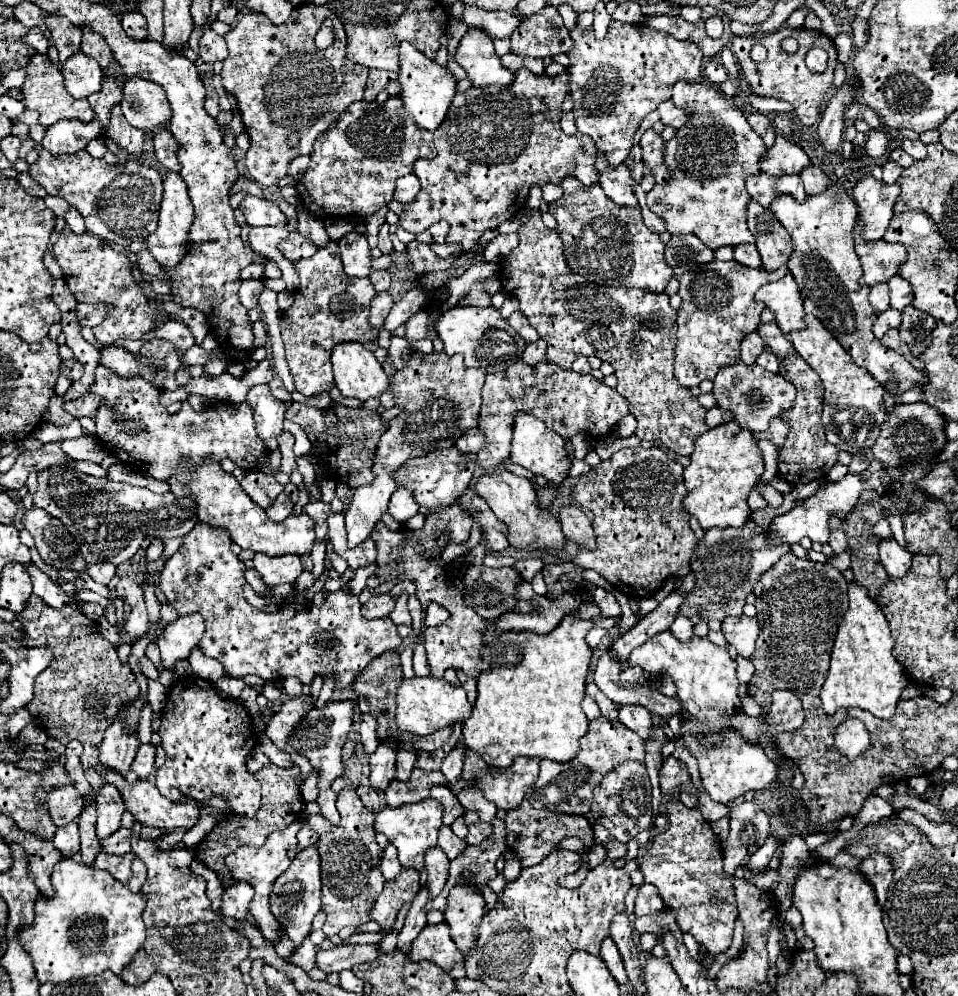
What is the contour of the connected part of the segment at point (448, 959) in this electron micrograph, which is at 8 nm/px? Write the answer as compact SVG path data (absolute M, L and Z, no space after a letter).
M446 922L424 926L410 946L408 960L430 960L446 970L446 974L450 974L454 980L466 976L464 958L450 936L450 926Z

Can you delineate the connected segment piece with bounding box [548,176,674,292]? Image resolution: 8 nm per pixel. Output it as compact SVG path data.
M574 176L564 178L560 186L564 196L558 202L550 202L548 212L558 222L556 232L564 242L566 262L596 284L662 292L674 274L664 262L664 244L660 236L642 222L642 210L618 206L606 198L598 184L584 186Z

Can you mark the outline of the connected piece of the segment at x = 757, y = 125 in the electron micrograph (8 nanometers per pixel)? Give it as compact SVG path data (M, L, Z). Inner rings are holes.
M752 112L752 114L748 116L748 122L750 122L750 126L754 128L754 132L758 132L758 134L762 136L764 144L766 144L766 146L772 146L776 132L774 132L772 122L768 120L768 116L764 116L764 114L760 114L760 112Z

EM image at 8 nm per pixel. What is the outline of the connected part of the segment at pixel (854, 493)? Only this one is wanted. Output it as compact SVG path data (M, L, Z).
M880 470L876 474L872 474L866 482L860 480L860 476L852 476L852 474L846 474L840 482L826 482L818 494L814 494L812 498L806 498L802 506L798 508L792 508L788 514L784 516L776 516L772 522L770 522L770 532L766 534L766 540L770 546L780 546L780 544L794 544L794 542L800 542L800 538L808 536L812 542L828 542L828 534L830 534L830 528L828 528L828 516L832 512L836 512L840 518L852 510L852 506L856 504L858 496L862 490L876 490L880 494L886 492L886 482L890 482L890 478L894 478L894 474L886 474L886 470Z

